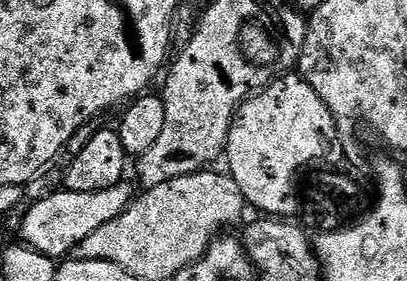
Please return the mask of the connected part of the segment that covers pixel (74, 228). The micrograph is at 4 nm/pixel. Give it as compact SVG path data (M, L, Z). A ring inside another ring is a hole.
M128 182L115 185L114 188L99 190L91 194L58 190L52 196L30 203L29 213L21 220L21 236L28 247L45 256L65 258L76 249L87 234L95 234L99 226L111 222L125 208L128 208L135 199L135 191Z

